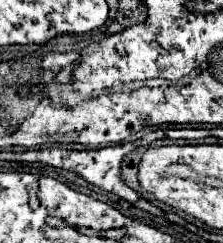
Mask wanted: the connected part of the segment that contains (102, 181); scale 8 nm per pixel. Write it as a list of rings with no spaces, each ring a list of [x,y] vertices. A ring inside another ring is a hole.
[[[133,142],[121,143],[121,145],[115,145],[115,147],[103,147],[103,149],[95,149],[95,151],[67,151],[67,149],[51,149],[51,147],[45,147],[45,149],[31,149],[31,151],[25,151],[23,153],[23,161],[27,163],[43,163],[43,165],[51,165],[51,167],[59,167],[59,169],[67,169],[67,171],[73,171],[77,175],[81,175],[85,181],[109,191],[109,193],[115,193],[123,199],[127,199],[129,203],[133,203],[135,207],[139,209],[145,209],[149,213],[155,213],[157,215],[157,207],[153,207],[149,201],[145,201],[143,197],[139,197],[139,193],[135,193],[131,187],[125,185],[125,181],[121,179],[121,161],[125,159],[127,153],[131,153],[136,149]]]

